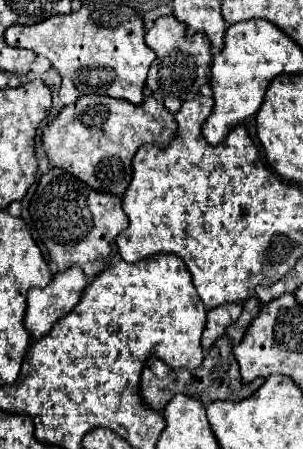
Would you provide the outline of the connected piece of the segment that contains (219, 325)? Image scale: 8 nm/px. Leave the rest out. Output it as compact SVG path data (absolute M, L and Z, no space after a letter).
M218 306L208 310L208 324L202 334L202 348L210 350L210 346L226 332L226 328L232 324L232 318L226 310L226 306Z

